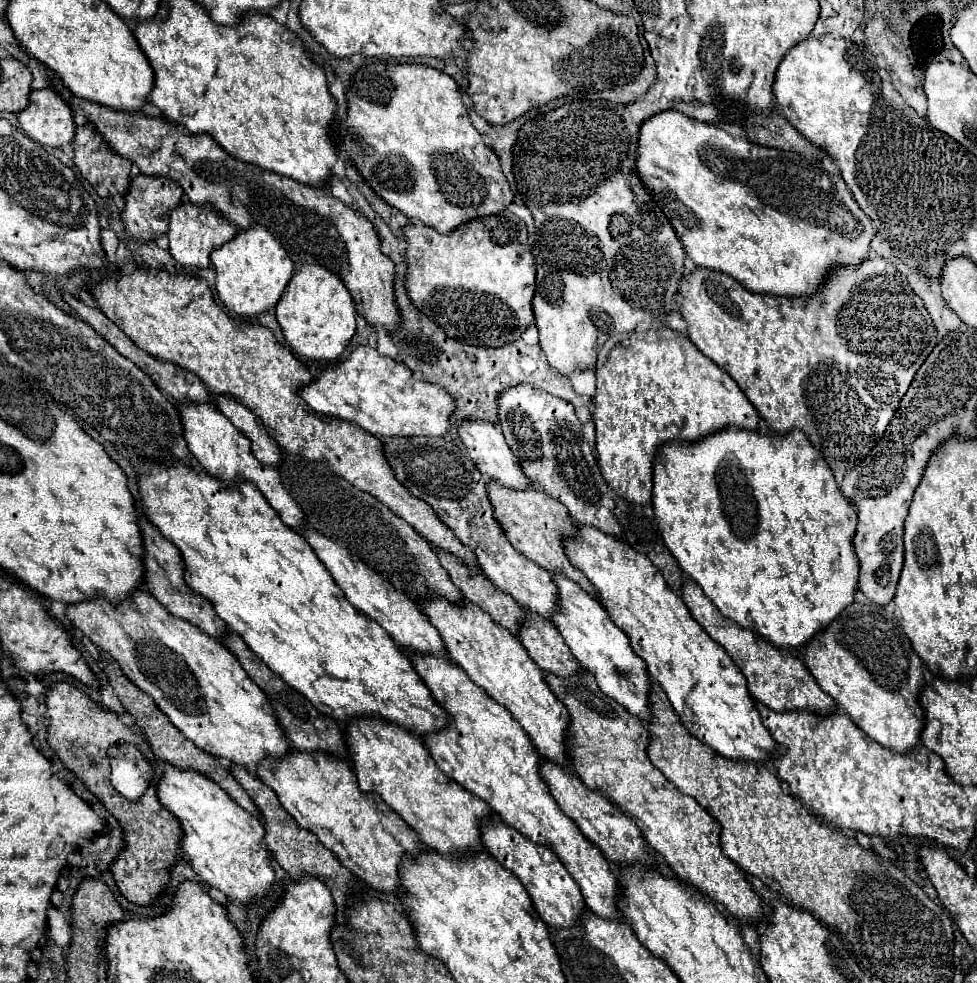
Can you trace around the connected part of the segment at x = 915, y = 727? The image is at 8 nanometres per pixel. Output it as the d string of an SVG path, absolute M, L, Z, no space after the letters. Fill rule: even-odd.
M854 601L840 613L840 617L836 617L836 621L816 633L816 637L812 637L798 651L804 659L804 665L816 677L820 689L828 693L870 739L898 753L912 749L920 741L920 733L924 727L924 711L918 705L918 693L924 687L922 661L914 653L910 639L902 631L890 607Z

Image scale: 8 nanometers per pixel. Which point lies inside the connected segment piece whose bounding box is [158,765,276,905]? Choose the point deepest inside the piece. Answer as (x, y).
(225, 845)

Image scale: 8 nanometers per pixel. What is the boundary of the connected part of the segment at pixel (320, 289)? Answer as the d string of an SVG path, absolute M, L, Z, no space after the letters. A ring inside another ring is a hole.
M302 265L294 271L284 297L276 305L276 319L290 349L312 361L338 361L356 333L356 309L352 295L336 273L322 265Z

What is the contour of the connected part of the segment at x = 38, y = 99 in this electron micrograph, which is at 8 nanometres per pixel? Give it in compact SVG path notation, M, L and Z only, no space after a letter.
M32 89L30 105L18 113L18 123L28 137L48 147L62 147L74 139L70 107L50 89Z

